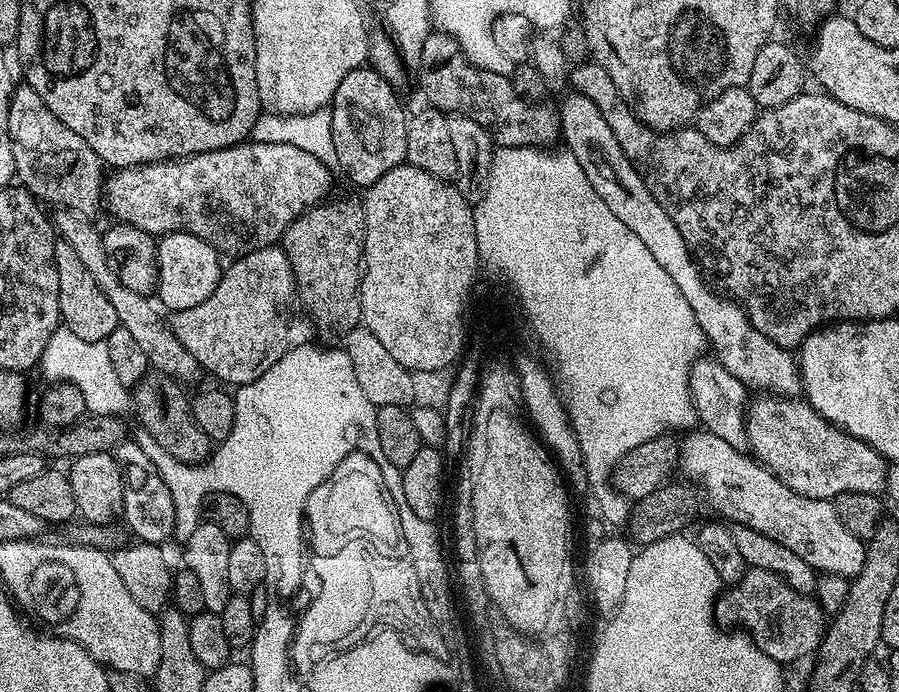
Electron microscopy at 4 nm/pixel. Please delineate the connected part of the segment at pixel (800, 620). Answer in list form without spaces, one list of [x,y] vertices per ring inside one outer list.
[[[751,567],[740,581],[721,591],[714,616],[721,625],[736,624],[732,626],[747,632],[753,644],[782,666],[789,666],[803,656],[811,657],[819,648],[826,627],[826,616],[824,620],[816,598],[796,592],[777,572]]]

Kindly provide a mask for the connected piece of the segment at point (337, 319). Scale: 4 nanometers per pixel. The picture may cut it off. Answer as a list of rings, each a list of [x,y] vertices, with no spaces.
[[[344,200],[332,203],[318,204],[293,220],[292,225],[284,231],[282,247],[296,279],[299,303],[304,303],[303,311],[319,331],[321,328],[328,336],[343,338],[351,328],[361,323],[360,274],[364,258],[364,209],[359,203],[347,204]]]

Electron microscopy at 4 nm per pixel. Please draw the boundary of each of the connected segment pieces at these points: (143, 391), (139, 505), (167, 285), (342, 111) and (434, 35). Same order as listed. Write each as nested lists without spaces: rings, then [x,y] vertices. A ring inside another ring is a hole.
[[[150,370],[137,382],[136,387],[130,392],[130,408],[136,411],[136,420],[139,427],[163,446],[174,458],[178,458],[180,464],[202,464],[214,451],[214,442],[211,440],[192,417],[190,396],[185,390],[166,374]]]
[[[125,438],[123,442],[117,444],[114,455],[120,473],[124,475],[124,510],[122,513],[123,523],[127,531],[132,532],[137,541],[146,544],[163,545],[164,540],[172,540],[176,530],[176,519],[174,518],[174,498],[162,482],[162,474],[158,474],[158,466],[142,454],[142,450],[136,445],[135,439]]]
[[[168,232],[159,237],[156,246],[156,283],[158,297],[168,307],[169,313],[178,310],[190,310],[190,306],[198,306],[214,294],[220,284],[222,271],[221,253],[202,242],[202,238],[194,238],[194,234],[185,232]]]
[[[361,66],[350,70],[342,82],[338,82],[338,90],[332,96],[331,110],[333,112],[333,138],[337,150],[337,162],[341,169],[356,184],[367,186],[378,182],[386,170],[394,170],[394,166],[405,163],[406,134],[408,133],[409,117],[404,116],[404,108],[396,97],[397,89],[382,74],[378,74],[371,66]]]
[[[434,30],[422,46],[420,63],[420,92],[427,103],[439,112],[465,116],[492,135],[493,145],[501,148],[544,148],[561,139],[560,114],[543,102],[533,102],[514,90],[511,79],[494,74],[489,68],[474,66],[464,55],[453,36]]]

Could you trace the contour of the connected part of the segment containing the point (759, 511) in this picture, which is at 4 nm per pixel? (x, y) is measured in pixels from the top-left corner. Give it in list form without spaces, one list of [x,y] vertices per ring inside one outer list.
[[[689,431],[685,435],[689,436],[683,437],[678,472],[684,475],[681,477],[685,481],[703,489],[707,503],[709,500],[725,516],[725,521],[749,527],[772,538],[821,573],[829,572],[832,576],[845,578],[859,574],[864,565],[865,541],[847,529],[831,499],[803,497],[784,484],[760,460],[730,446],[730,442],[718,438],[718,434],[696,431]]]

